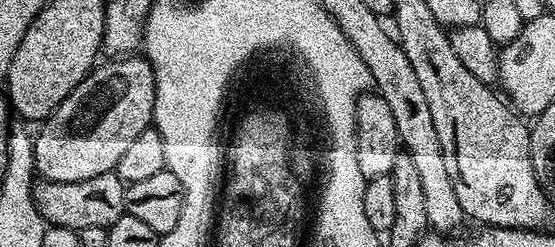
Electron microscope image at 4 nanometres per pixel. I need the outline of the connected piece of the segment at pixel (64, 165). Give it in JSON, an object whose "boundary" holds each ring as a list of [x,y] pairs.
{"boundary":[[[130,54],[120,58],[109,58],[98,63],[93,71],[86,74],[83,82],[67,94],[65,101],[51,113],[49,119],[40,125],[41,133],[36,133],[35,169],[41,180],[51,182],[83,182],[87,178],[95,178],[99,174],[114,171],[123,158],[123,154],[153,124],[155,110],[155,74],[153,67],[141,54]]]}

